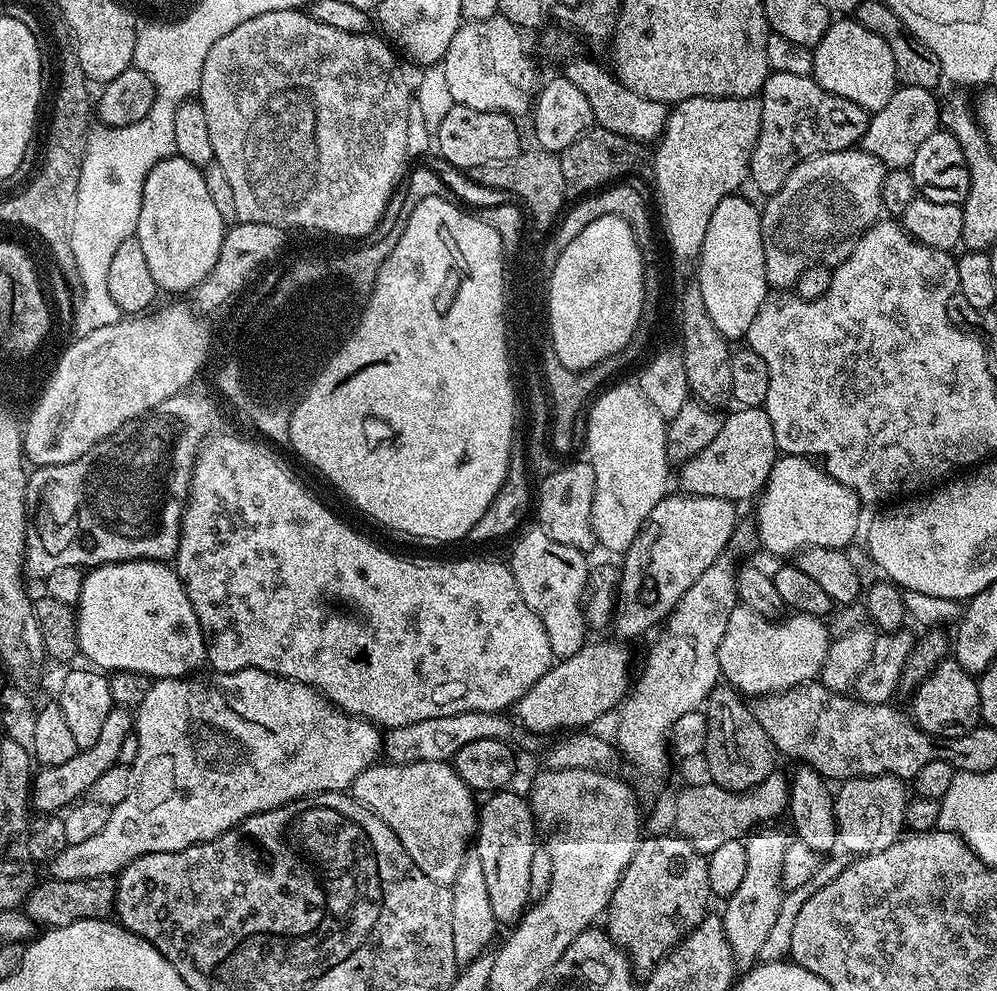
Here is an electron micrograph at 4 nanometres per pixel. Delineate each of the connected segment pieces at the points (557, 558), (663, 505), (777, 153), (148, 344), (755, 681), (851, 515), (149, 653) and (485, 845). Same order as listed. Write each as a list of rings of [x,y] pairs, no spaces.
[[[539,526],[523,532],[515,537],[516,545],[512,548],[510,559],[514,582],[518,582],[518,590],[522,590],[526,606],[530,606],[530,610],[538,614],[542,626],[546,626],[546,638],[550,638],[553,657],[565,660],[578,654],[578,650],[586,643],[582,601],[588,587],[590,563],[581,549],[554,542],[554,538],[550,538]]]
[[[679,495],[665,496],[654,510],[650,510],[650,518],[646,518],[642,530],[623,553],[618,593],[622,603],[614,628],[624,636],[636,636],[647,628],[663,625],[682,594],[686,594],[686,590],[702,578],[702,573],[710,570],[716,559],[724,555],[730,534],[736,529],[738,513],[733,501],[713,496]]]
[[[772,72],[760,89],[758,99],[762,106],[762,122],[748,174],[750,184],[764,192],[765,197],[773,196],[784,185],[794,166],[803,160],[855,148],[868,129],[870,113],[866,109],[822,90],[811,75]]]
[[[161,307],[155,312],[121,318],[114,326],[102,326],[102,330],[74,339],[61,354],[44,393],[35,397],[36,405],[28,416],[28,425],[25,423],[22,428],[24,455],[31,463],[33,460],[33,465],[45,468],[82,458],[86,450],[93,448],[99,440],[113,436],[129,420],[139,420],[145,412],[151,412],[171,396],[181,395],[187,389],[184,387],[208,364],[203,358],[204,327],[180,308],[169,311]]]
[[[737,606],[734,614],[730,614],[730,622],[726,622],[726,634],[722,634],[722,646],[718,646],[720,675],[736,692],[740,694],[749,692],[748,696],[752,698],[765,696],[769,692],[783,692],[795,684],[806,684],[819,677],[829,643],[828,624],[821,617],[792,614],[777,622],[754,614],[754,610]]]
[[[784,454],[777,458],[759,500],[760,506],[754,513],[756,533],[760,535],[759,547],[784,556],[780,558],[791,557],[810,546],[847,549],[855,541],[852,539],[856,531],[862,528],[860,497],[806,456]]]
[[[119,560],[116,564],[93,567],[83,579],[76,625],[79,655],[85,656],[89,665],[109,673],[138,672],[157,680],[186,676],[205,667],[208,647],[204,645],[202,626],[198,622],[198,614],[194,614],[194,606],[186,594],[184,583],[171,563]]]
[[[513,790],[493,792],[488,800],[479,805],[478,827],[474,837],[474,859],[482,862],[482,874],[486,877],[486,891],[490,893],[490,906],[494,910],[497,925],[515,926],[520,923],[524,913],[530,907],[530,861],[534,858],[534,850],[538,847],[538,829],[532,817],[532,805]]]

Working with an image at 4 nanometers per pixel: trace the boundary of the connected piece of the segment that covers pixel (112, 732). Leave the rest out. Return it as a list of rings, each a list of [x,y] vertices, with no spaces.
[[[123,706],[113,707],[112,712],[106,714],[106,723],[102,725],[100,737],[98,742],[94,742],[94,746],[77,751],[76,756],[70,758],[70,762],[62,762],[62,766],[41,767],[35,773],[30,793],[31,807],[40,814],[56,814],[77,803],[85,793],[91,790],[94,782],[98,782],[98,778],[106,774],[106,770],[110,770],[117,764],[122,742],[133,732],[133,713]]]

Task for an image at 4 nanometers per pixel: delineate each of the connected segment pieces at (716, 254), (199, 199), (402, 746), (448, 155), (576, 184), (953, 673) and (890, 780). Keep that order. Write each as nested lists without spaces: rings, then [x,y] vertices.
[[[744,194],[724,196],[722,202],[714,206],[714,214],[710,214],[710,226],[706,226],[706,238],[702,242],[702,250],[698,257],[700,263],[698,283],[702,290],[702,302],[706,302],[706,314],[710,314],[710,322],[714,322],[714,326],[718,326],[718,330],[730,342],[740,342],[747,337],[750,322],[754,322],[758,310],[764,305],[764,299],[770,295],[762,254],[760,214],[761,209],[757,205],[755,208]]]
[[[173,154],[150,170],[144,180],[142,210],[138,214],[134,238],[142,242],[142,255],[150,265],[157,289],[164,292],[169,288],[185,290],[189,285],[204,281],[206,274],[214,270],[214,262],[218,262],[225,231],[224,219],[206,190],[201,169]]]
[[[455,712],[442,718],[426,718],[422,722],[389,728],[382,736],[382,752],[394,764],[409,764],[419,760],[451,761],[458,750],[462,750],[462,746],[478,742],[478,738],[505,739],[509,735],[506,717],[504,712]]]
[[[454,104],[434,135],[435,151],[455,168],[469,170],[482,163],[519,156],[522,151],[522,128],[506,112],[470,110],[470,106]]]
[[[600,125],[588,128],[575,139],[563,152],[559,153],[562,176],[566,181],[564,195],[567,199],[577,200],[598,189],[621,179],[624,174],[646,172],[650,154],[641,141],[627,139],[614,134]]]
[[[945,658],[911,693],[910,715],[923,732],[931,736],[964,736],[981,723],[980,685],[973,673],[962,670],[954,658]]]
[[[894,775],[856,777],[843,781],[834,796],[839,847],[857,856],[877,853],[892,846],[903,833],[905,804],[908,799],[905,781]]]

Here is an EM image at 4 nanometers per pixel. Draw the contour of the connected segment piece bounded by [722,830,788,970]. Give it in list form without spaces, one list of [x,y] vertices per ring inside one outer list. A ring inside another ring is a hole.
[[[760,830],[744,840],[746,846],[746,875],[733,896],[727,897],[728,904],[722,911],[726,942],[732,951],[732,960],[737,969],[747,970],[757,963],[762,942],[770,935],[770,926],[778,918],[778,906],[782,889],[782,854],[786,854],[788,840],[780,832]]]

